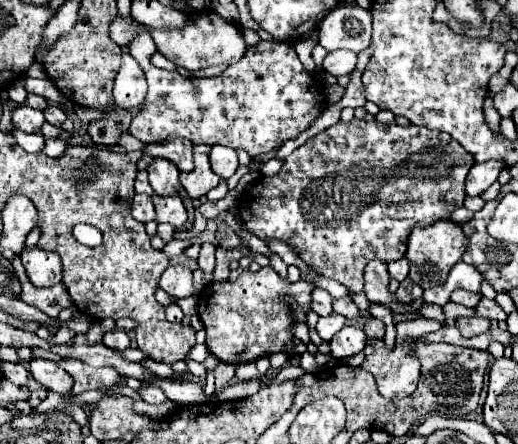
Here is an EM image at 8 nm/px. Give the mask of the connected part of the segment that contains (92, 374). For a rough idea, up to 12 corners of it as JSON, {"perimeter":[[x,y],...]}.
{"perimeter":[[61,359],[75,381],[73,395],[109,389],[123,381],[113,367],[95,369],[77,359]]}

